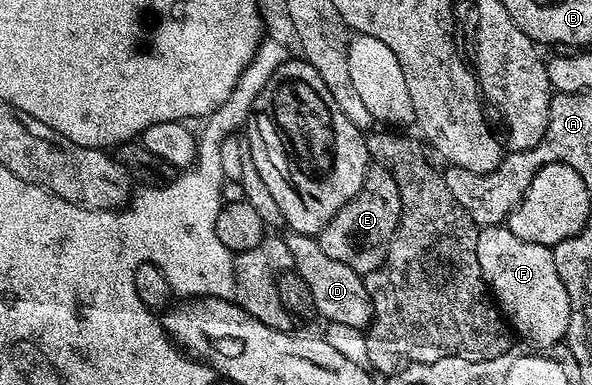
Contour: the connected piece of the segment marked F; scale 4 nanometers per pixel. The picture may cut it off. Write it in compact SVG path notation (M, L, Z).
M505 225L483 227L477 232L477 260L481 276L485 278L496 306L507 316L508 326L516 334L518 331L523 338L530 339L531 342L538 343L546 349L558 346L568 336L571 305L567 289L563 289L563 281L555 269L553 252L550 248L515 237Z

